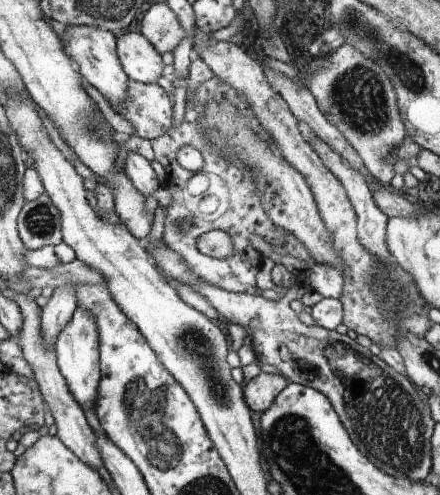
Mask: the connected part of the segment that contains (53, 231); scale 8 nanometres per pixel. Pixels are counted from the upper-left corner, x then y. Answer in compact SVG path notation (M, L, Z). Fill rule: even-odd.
M47 193L27 201L19 217L19 234L26 248L37 250L62 242L61 217Z

